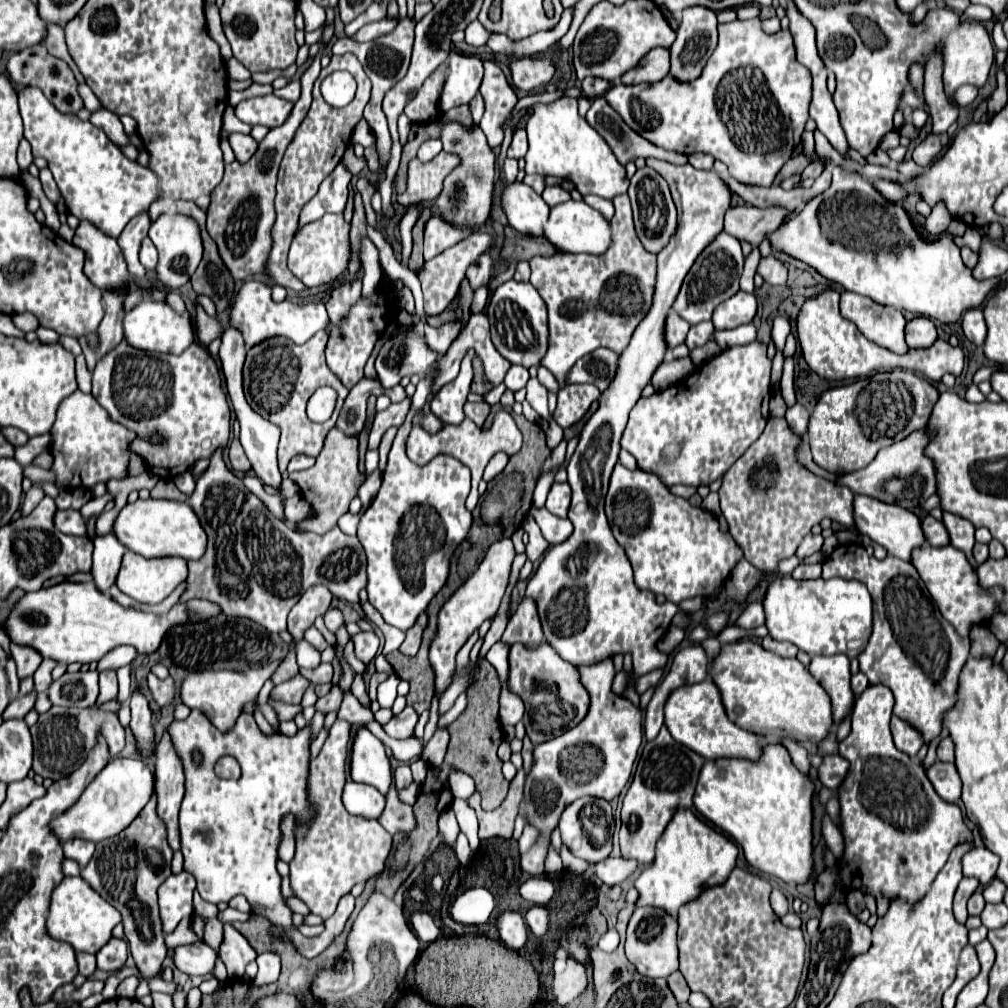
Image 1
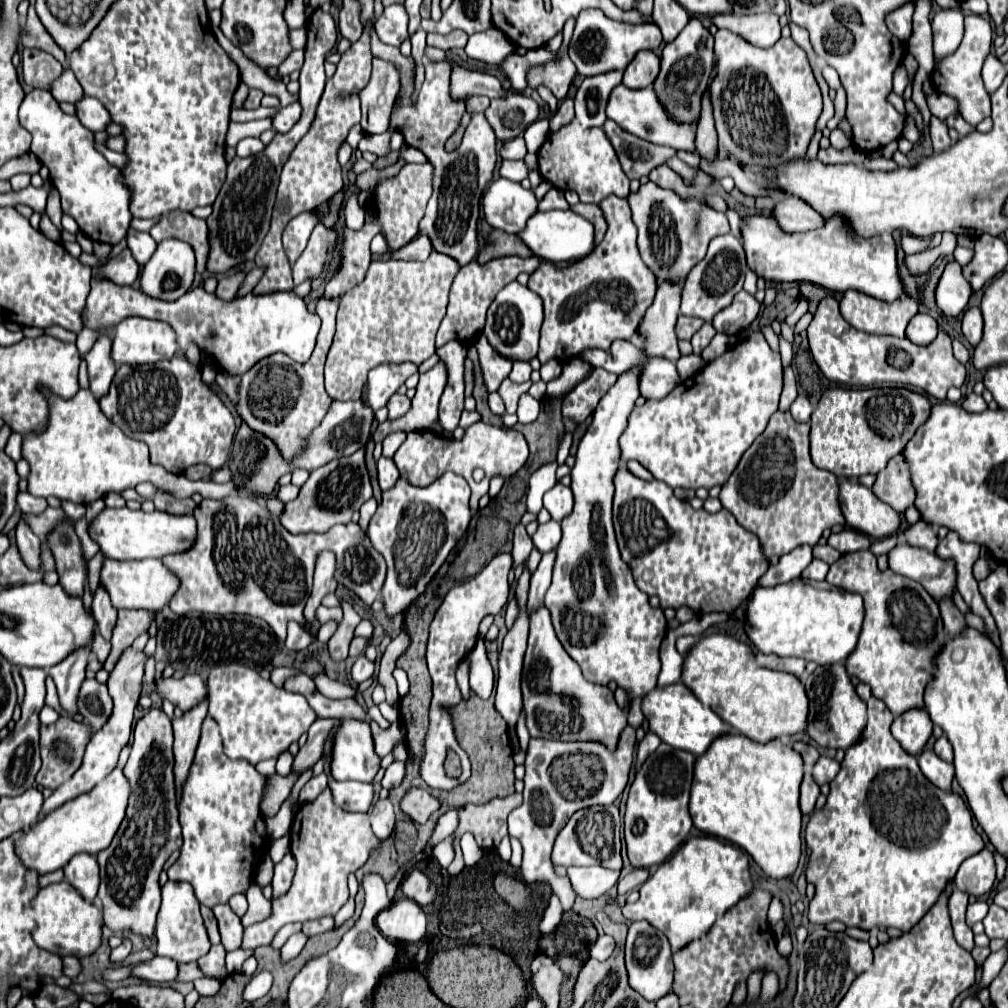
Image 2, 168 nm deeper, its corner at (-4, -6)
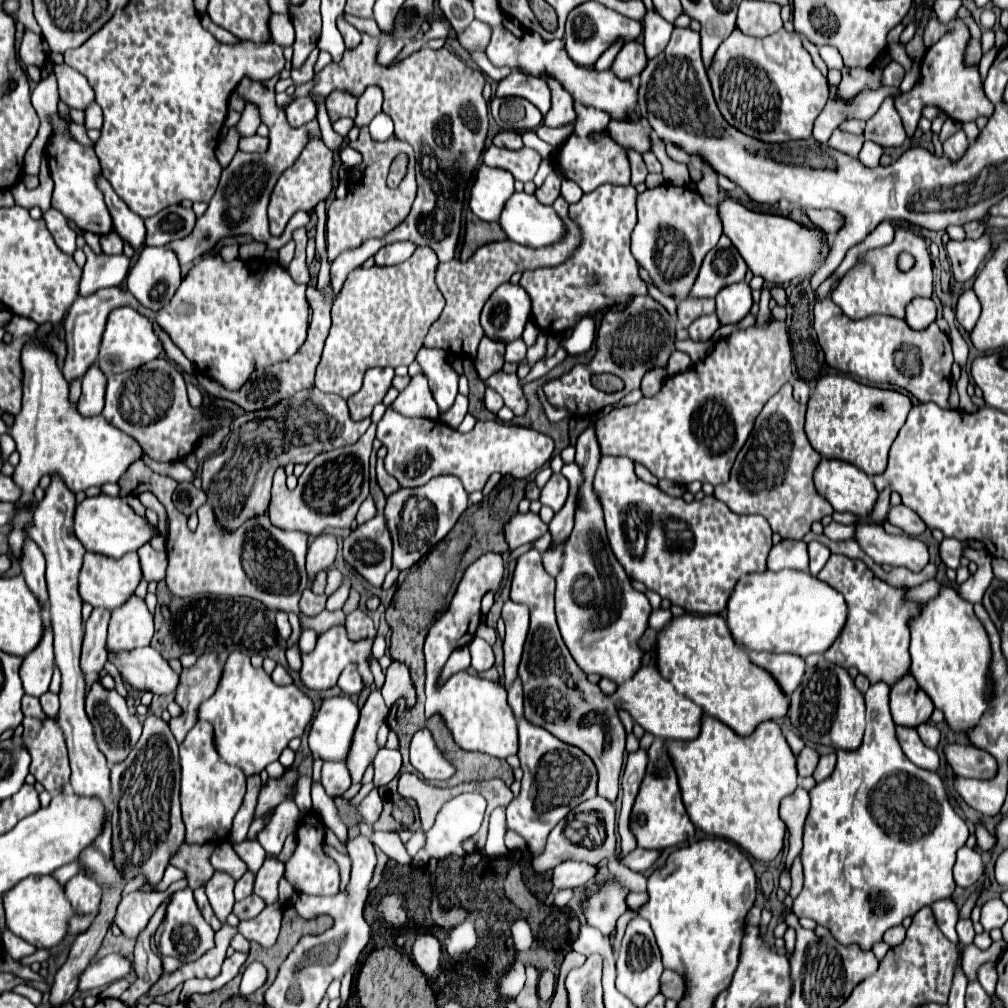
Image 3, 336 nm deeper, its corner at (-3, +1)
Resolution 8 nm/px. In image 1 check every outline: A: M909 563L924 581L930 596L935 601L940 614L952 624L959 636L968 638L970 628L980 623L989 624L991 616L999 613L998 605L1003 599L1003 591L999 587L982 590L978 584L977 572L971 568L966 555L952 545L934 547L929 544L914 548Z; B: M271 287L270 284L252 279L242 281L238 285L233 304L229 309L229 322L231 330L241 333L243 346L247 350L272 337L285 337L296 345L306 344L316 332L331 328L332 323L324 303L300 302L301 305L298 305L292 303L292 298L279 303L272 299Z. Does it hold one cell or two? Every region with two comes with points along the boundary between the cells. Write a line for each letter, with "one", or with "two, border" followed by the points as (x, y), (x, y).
A: one
B: one

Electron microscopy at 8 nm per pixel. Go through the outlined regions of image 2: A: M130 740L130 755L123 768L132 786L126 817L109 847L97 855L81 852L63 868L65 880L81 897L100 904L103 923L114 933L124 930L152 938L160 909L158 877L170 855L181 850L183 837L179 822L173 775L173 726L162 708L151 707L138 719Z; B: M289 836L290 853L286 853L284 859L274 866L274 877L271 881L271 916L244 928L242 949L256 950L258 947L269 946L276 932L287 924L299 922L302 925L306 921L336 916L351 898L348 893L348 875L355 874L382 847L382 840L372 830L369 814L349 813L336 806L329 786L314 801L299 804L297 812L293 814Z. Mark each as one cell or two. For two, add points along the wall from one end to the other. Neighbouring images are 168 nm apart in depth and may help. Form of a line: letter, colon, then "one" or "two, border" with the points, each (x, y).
A: two, border (96, 855), (99, 877), (98, 888), (94, 898), (96, 901)
B: two, border (291, 851), (295, 864), (293, 877), (289, 886), (273, 899)

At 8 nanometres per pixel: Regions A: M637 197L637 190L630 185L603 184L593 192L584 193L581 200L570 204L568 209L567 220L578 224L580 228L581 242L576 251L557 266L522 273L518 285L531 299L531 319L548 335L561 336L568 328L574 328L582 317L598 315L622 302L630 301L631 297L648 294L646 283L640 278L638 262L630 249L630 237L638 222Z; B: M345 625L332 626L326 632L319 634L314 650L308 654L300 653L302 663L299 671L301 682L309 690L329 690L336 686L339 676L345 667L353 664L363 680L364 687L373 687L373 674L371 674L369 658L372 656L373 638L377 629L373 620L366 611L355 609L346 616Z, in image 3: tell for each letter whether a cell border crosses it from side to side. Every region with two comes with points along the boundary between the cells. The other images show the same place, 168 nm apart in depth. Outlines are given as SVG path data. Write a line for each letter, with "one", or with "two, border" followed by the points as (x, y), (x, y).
A: one
B: two, border (344, 625), (350, 639), (372, 638)

